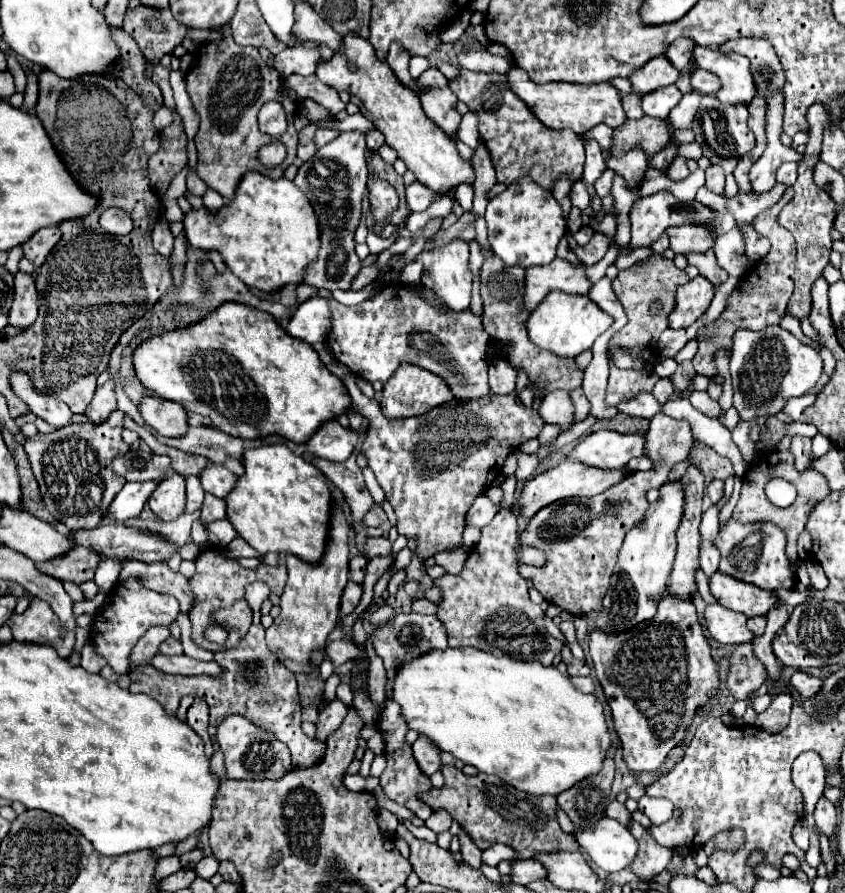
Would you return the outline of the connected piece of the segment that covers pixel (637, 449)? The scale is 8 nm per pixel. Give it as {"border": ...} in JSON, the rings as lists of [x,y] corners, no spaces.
{"border":[[[597,430],[583,438],[567,456],[569,462],[581,462],[591,468],[619,470],[631,458],[643,456],[645,440],[639,434],[621,434],[615,430]]]}

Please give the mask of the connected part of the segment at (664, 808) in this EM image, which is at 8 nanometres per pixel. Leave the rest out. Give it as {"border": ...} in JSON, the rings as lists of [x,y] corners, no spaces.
{"border":[[[643,796],[643,798],[639,798],[639,810],[655,824],[661,824],[663,820],[673,816],[673,804],[663,798]]]}

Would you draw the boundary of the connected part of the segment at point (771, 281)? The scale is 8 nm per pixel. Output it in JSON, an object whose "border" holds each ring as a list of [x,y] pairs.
{"border":[[[787,188],[785,194],[781,196],[781,200],[777,204],[773,204],[771,208],[767,208],[765,212],[761,212],[755,220],[753,220],[753,228],[757,232],[761,232],[763,236],[767,236],[771,240],[771,250],[765,258],[761,258],[761,262],[755,264],[753,272],[749,272],[749,276],[745,278],[747,286],[735,288],[735,292],[731,294],[731,298],[727,300],[727,308],[721,314],[721,322],[727,324],[735,324],[737,328],[745,326],[745,328],[753,328],[753,330],[761,330],[765,326],[771,324],[779,324],[779,318],[783,316],[783,312],[787,310],[787,302],[793,294],[793,272],[795,272],[795,240],[793,234],[785,228],[781,228],[777,224],[777,214],[781,212],[781,208],[793,198],[793,190]]]}

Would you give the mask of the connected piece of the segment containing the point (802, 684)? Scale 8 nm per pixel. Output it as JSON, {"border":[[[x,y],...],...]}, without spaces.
{"border":[[[795,672],[795,674],[791,676],[791,686],[793,686],[797,692],[801,692],[803,698],[813,696],[813,694],[817,692],[817,688],[821,688],[821,684],[823,684],[821,678],[811,676],[811,674],[807,674],[807,672]]]}

